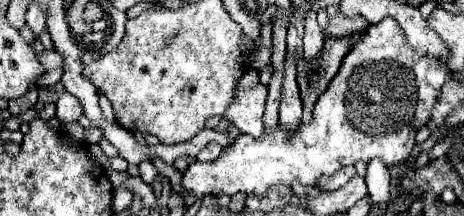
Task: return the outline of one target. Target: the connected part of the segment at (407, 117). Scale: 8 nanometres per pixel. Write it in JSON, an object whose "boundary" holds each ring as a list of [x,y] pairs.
{"boundary":[[[384,19],[376,25],[370,25],[362,35],[354,37],[354,45],[344,57],[336,77],[330,81],[328,89],[320,95],[320,99],[314,105],[314,121],[310,125],[300,125],[292,137],[278,129],[274,135],[264,133],[262,137],[254,139],[248,135],[238,135],[234,143],[230,143],[216,161],[202,163],[194,161],[184,173],[182,173],[182,189],[188,195],[194,195],[196,199],[214,193],[214,195],[234,195],[234,193],[246,193],[246,195],[266,195],[270,187],[274,185],[316,185],[322,177],[334,175],[338,169],[346,165],[354,165],[356,161],[370,163],[372,159],[382,159],[384,165],[392,167],[402,163],[412,147],[416,131],[428,121],[430,111],[436,103],[436,97],[442,89],[442,85],[448,81],[448,67],[444,67],[436,59],[418,57],[410,45],[406,43],[406,37],[400,29],[400,25],[394,19]]]}

